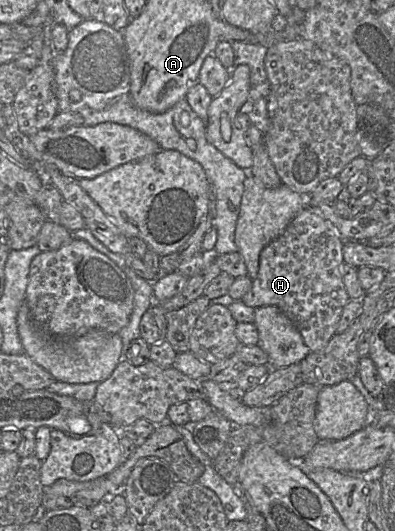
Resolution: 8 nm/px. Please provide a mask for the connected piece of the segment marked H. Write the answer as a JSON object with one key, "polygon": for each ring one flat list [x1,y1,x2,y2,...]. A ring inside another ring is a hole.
{"polygon":[[306,206,284,232,262,250,258,275,241,302,254,309,262,306,280,308,296,326,310,352,322,350,336,334,342,311,350,300,341,274,344,265,343,243,334,225,319,212]]}

